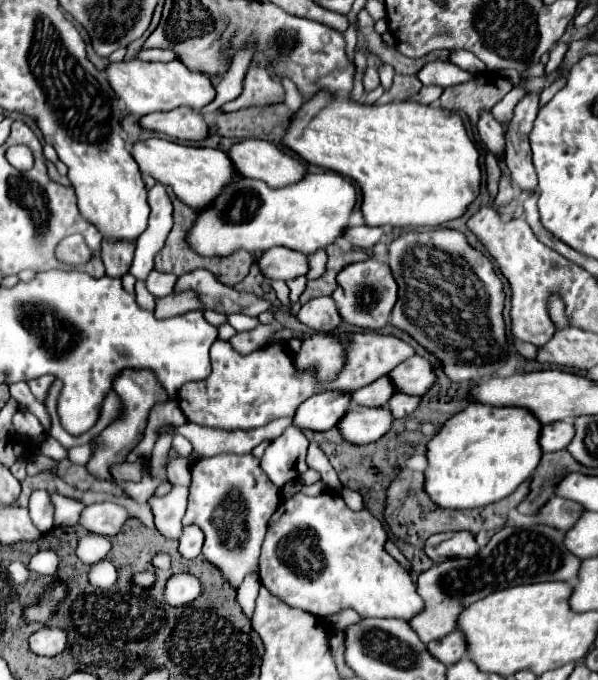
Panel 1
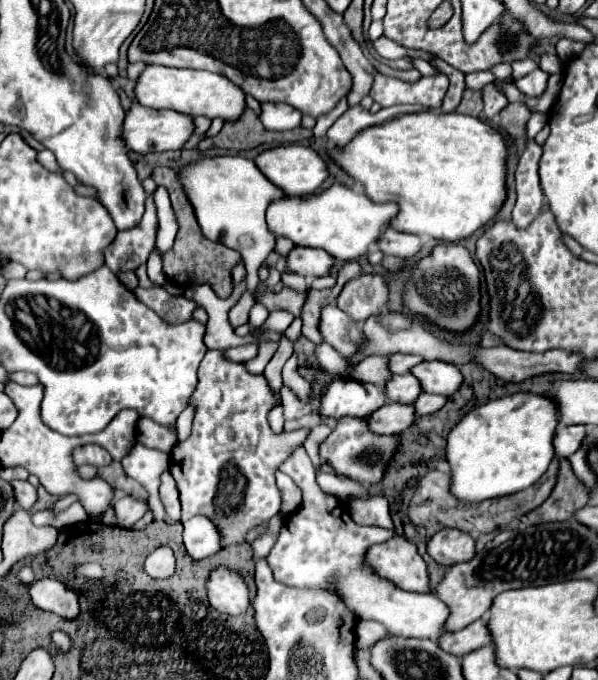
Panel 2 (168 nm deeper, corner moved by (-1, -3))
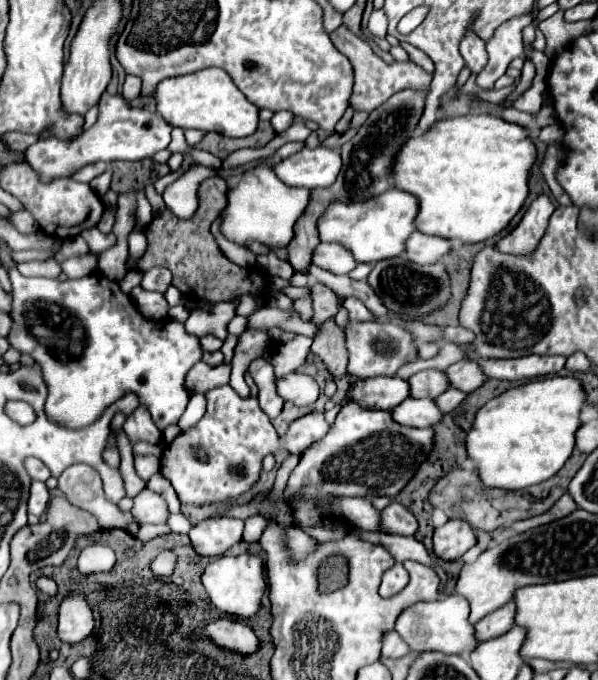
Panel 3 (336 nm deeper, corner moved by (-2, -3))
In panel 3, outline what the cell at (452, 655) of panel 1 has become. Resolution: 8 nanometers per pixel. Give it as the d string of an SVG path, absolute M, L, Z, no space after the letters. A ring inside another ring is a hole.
M508 602L502 608L490 612L488 616L484 616L476 624L478 640L484 642L484 640L490 640L494 636L502 636L504 632L508 632L514 626L514 612L516 612L516 604Z

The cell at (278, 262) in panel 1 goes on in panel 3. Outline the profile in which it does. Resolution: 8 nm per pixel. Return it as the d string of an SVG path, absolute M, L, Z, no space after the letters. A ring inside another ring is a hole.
M322 242L314 250L312 264L318 264L320 268L334 272L334 274L348 274L356 268L356 260L350 250L342 248L342 244L336 242Z

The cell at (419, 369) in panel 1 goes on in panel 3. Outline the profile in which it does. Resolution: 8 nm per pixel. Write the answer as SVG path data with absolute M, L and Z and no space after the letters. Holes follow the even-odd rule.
M462 360L462 362L456 362L452 364L448 370L446 370L448 378L450 378L450 384L462 392L474 392L478 390L480 386L486 384L486 376L482 372L482 368L476 364L476 362L468 362L468 360Z

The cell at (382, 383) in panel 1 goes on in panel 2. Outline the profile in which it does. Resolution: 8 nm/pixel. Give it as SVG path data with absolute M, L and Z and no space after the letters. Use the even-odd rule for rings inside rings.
M411 374L393 376L391 380L385 382L383 388L387 402L399 402L399 404L413 404L413 400L421 394L421 386L417 378Z

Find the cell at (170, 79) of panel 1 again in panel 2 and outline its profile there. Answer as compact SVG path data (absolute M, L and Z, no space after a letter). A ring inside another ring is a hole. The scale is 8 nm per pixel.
M147 66L135 84L135 100L149 108L169 108L189 116L203 114L207 118L223 120L239 118L245 108L243 90L229 82L225 76L207 70L179 70L169 66Z

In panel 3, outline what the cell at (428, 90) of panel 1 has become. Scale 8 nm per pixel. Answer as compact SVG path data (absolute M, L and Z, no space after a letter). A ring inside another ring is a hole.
M346 26L336 28L334 34L330 34L330 40L352 62L352 68L354 68L354 92L350 96L350 106L354 108L354 112L372 112L374 108L378 108L382 102L386 102L392 94L396 94L400 90L406 90L406 88L426 90L430 86L432 74L428 74L426 70L422 70L420 66L416 66L410 60L408 62L394 60L392 64L386 64L380 56L374 54L374 50L370 48L368 42L364 42L362 38L352 34Z

